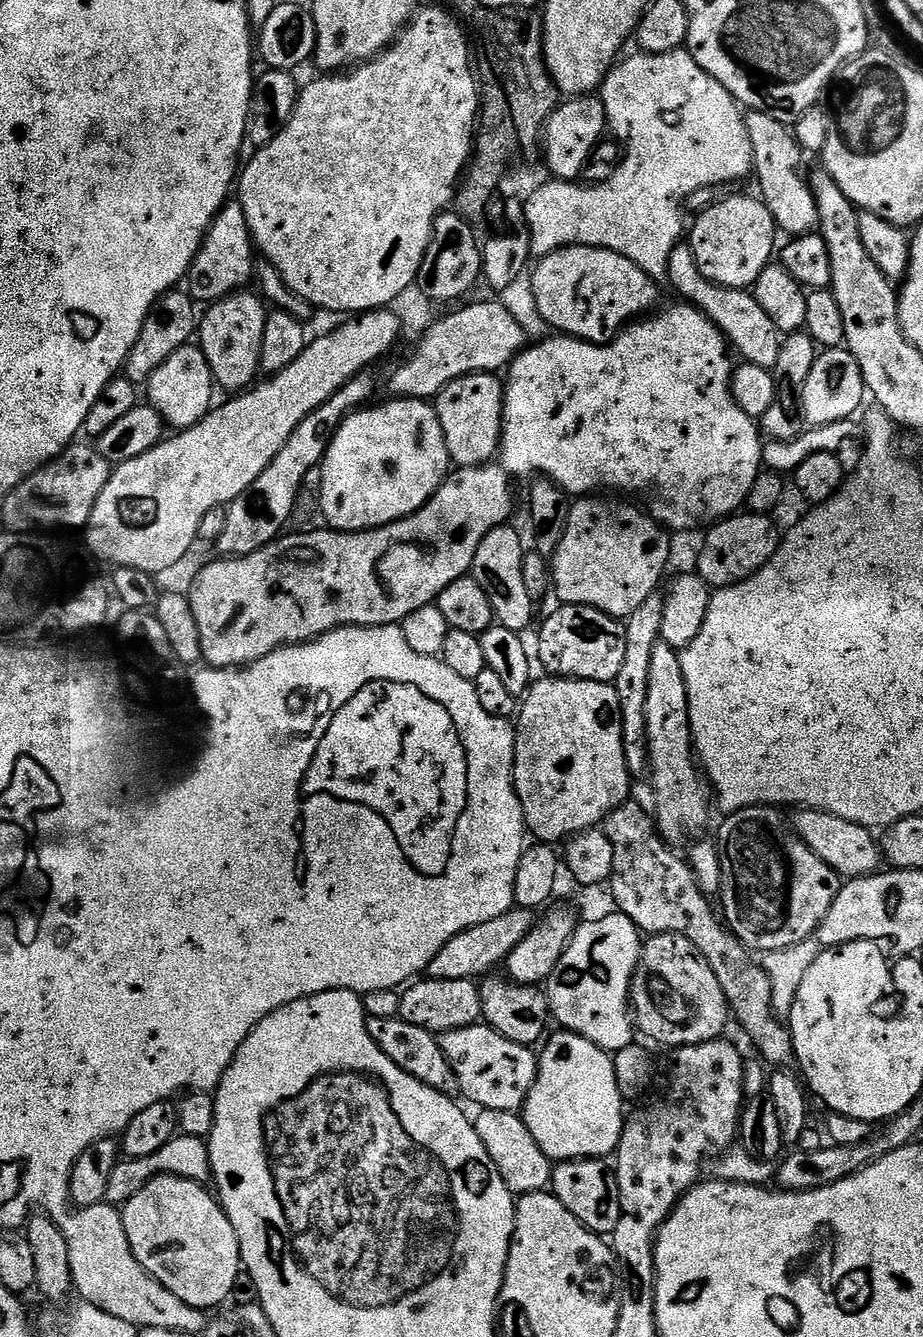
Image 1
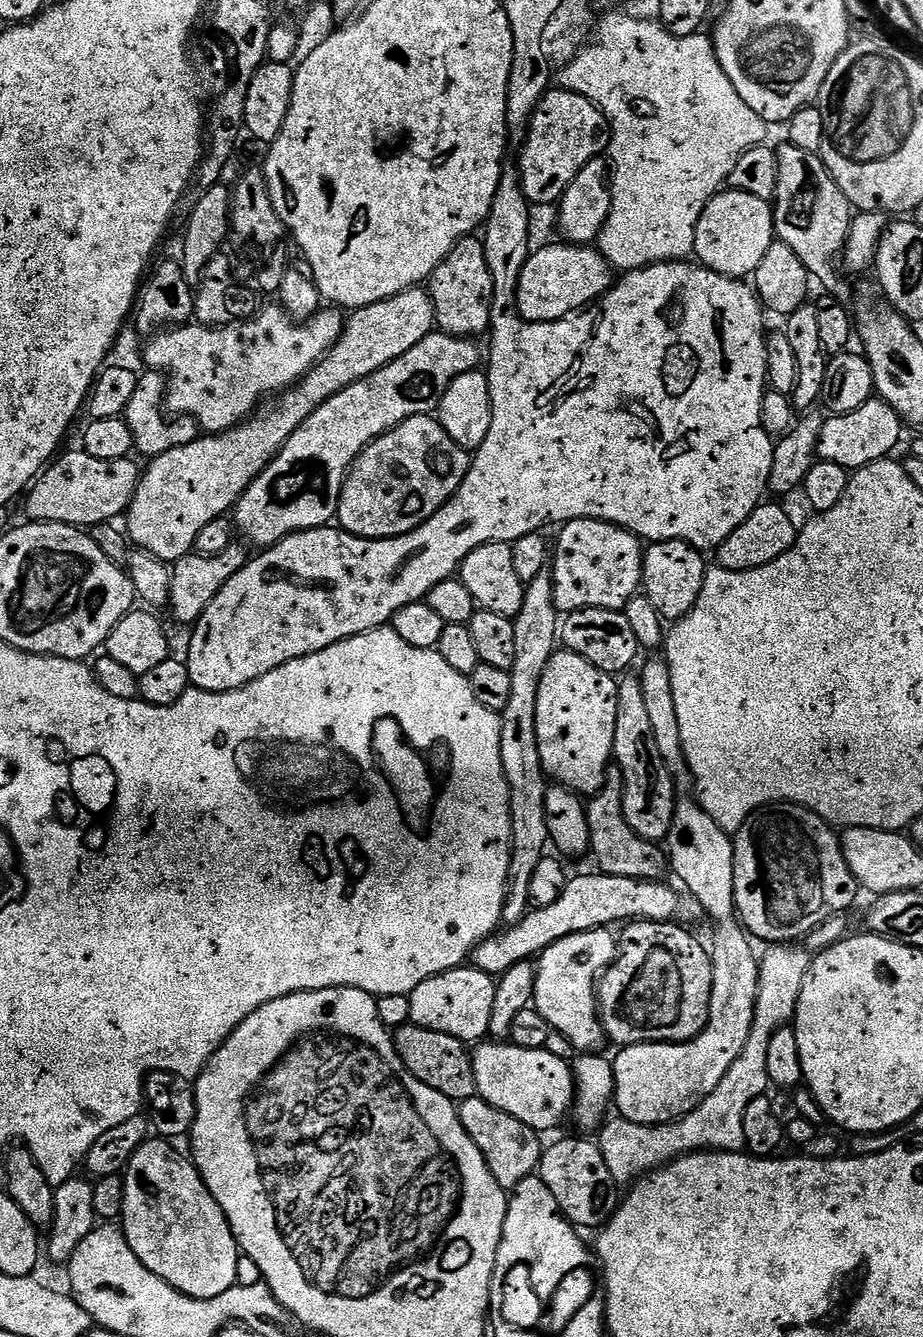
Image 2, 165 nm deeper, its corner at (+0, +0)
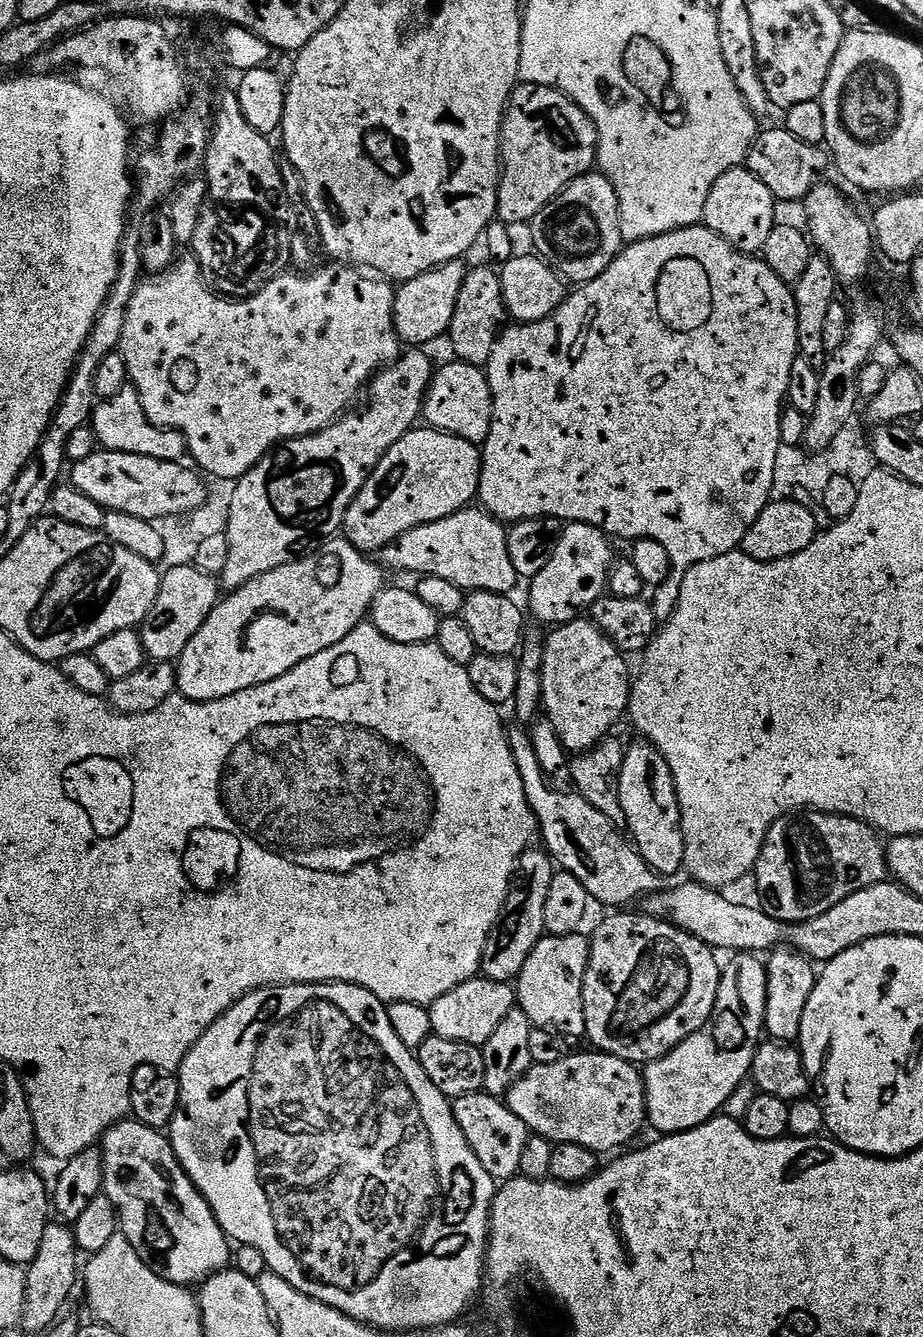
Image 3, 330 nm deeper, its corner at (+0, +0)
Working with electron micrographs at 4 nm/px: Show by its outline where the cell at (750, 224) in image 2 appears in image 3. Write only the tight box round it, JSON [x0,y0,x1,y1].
[702,166,778,254]

